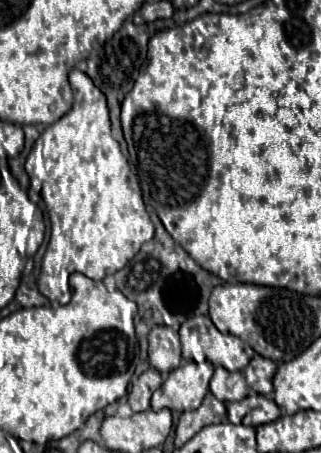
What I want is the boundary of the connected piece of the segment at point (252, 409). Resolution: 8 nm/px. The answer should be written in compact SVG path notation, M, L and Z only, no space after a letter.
M250 392L242 402L228 404L228 420L234 425L262 426L282 416L278 404L262 394Z

